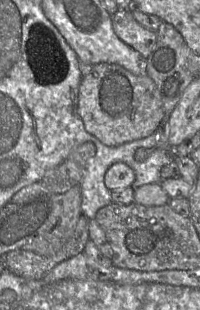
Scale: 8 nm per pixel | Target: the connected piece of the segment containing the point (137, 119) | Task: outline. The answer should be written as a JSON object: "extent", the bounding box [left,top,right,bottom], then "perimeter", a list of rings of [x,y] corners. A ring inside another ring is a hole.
{"extent":[78,63,166,147],"perimeter":[[[110,63],[96,64],[90,73],[82,77],[78,112],[86,131],[110,147],[154,134],[166,116],[160,94],[150,77],[135,75]]]}

